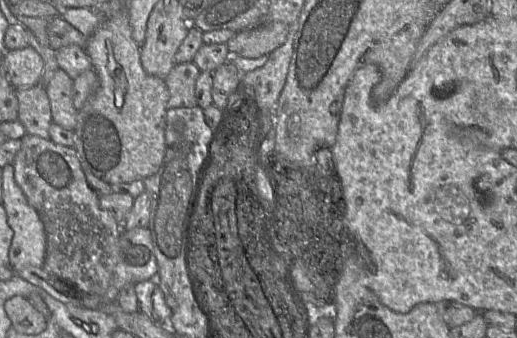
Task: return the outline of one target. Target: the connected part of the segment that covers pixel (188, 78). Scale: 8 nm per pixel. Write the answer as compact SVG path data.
M194 62L177 63L165 78L169 91L167 108L192 108L198 105L195 95L200 69Z

